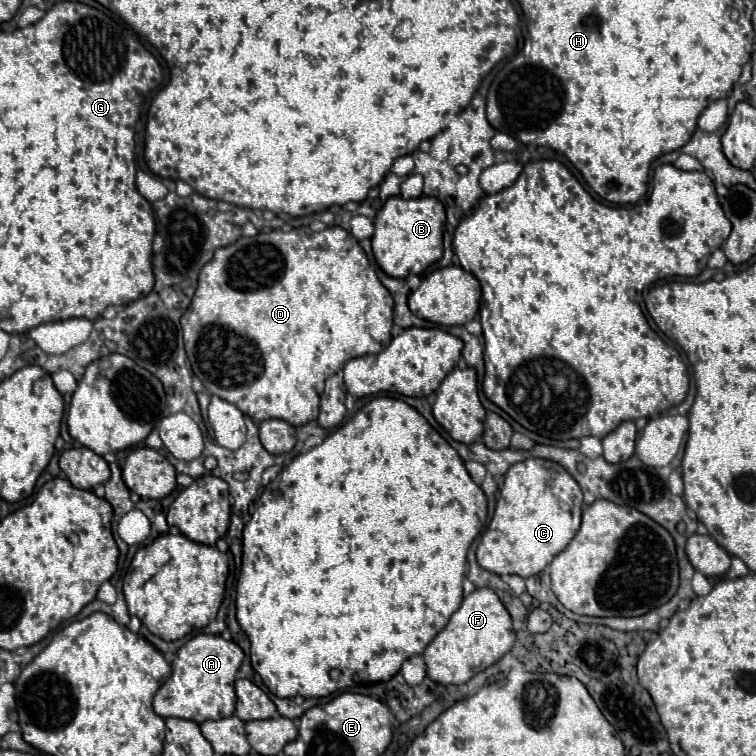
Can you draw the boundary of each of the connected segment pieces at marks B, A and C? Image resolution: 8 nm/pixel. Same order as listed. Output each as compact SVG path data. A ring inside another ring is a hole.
M392 196L386 200L382 210L374 218L372 251L378 266L392 278L406 278L408 274L422 274L430 264L442 258L442 232L446 224L446 212L438 198L400 198Z
M198 634L190 638L176 652L176 658L171 663L172 676L158 688L154 696L154 712L162 718L174 716L192 720L196 724L202 724L204 720L232 716L236 704L234 680L242 664L242 658L244 658L242 648L232 640L224 640L222 636Z
M528 458L510 466L499 491L492 522L476 550L478 564L498 576L518 574L522 578L542 572L562 552L580 528L582 492L566 470L554 470L540 458Z

